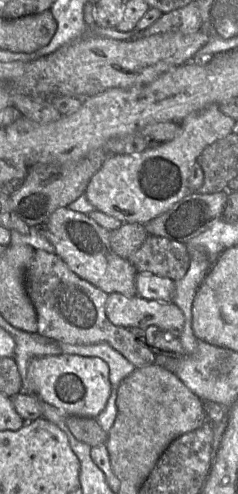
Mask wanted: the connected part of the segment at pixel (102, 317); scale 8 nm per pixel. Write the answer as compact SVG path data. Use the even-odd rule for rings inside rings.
M35 249L33 258L26 268L25 288L35 307L38 322L37 333L41 336L72 345L107 343L136 368L154 364L156 355L145 344L137 340L129 329L116 326L107 318L105 308L108 294L80 278L55 252Z

